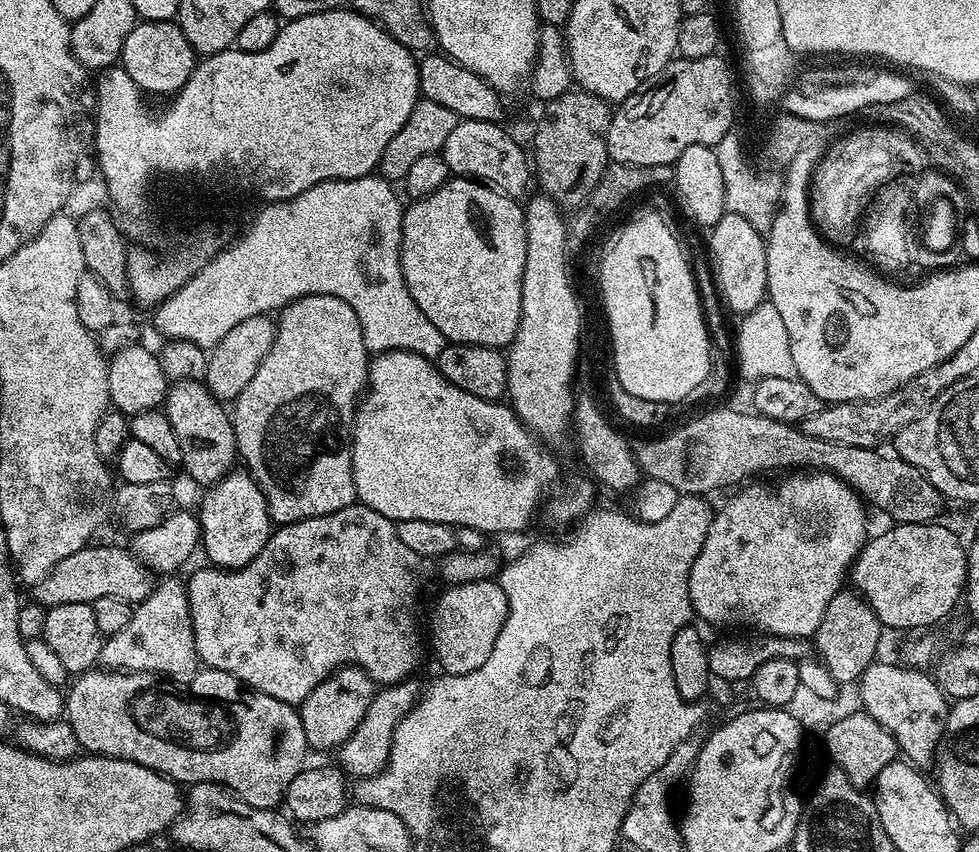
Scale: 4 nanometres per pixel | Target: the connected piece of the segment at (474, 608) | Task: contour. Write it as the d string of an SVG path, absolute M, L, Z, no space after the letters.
M495 579L453 584L445 589L436 600L432 648L447 675L470 674L470 670L478 670L478 666L490 658L494 642L498 634L502 634L502 626L508 617L508 599Z

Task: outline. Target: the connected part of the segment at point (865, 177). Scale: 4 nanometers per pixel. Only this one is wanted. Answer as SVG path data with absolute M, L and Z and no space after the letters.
M892 126L883 127L860 128L857 132L848 132L844 137L841 135L833 139L823 149L816 168L812 170L810 211L813 221L818 222L819 227L820 224L824 227L824 239L833 246L851 244L860 230L863 210L874 185L879 184L879 179L886 179L887 175L909 171L911 164L908 163L916 156L917 149L911 135Z

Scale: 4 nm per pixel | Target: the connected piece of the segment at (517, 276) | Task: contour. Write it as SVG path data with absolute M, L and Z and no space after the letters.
M450 178L434 194L421 200L412 200L405 207L404 221L402 222L402 238L400 239L400 269L402 278L410 290L410 298L418 302L418 310L442 330L445 341L454 344L477 344L491 348L507 349L518 330L520 311L522 310L522 274L526 270L526 222L524 221L524 208L519 199L500 192L490 184L482 184L478 180L467 178Z

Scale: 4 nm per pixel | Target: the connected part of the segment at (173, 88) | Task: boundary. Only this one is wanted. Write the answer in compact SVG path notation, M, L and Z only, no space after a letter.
M146 20L136 23L134 30L130 30L130 38L126 38L126 46L122 46L119 63L140 87L141 93L154 92L158 96L167 97L179 92L180 87L190 78L198 63L198 53L190 46L179 23Z

